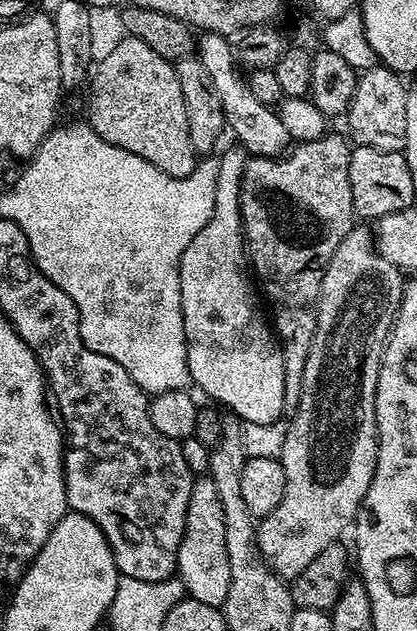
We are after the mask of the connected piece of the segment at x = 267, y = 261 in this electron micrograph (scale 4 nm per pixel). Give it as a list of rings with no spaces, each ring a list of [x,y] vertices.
[[[326,134],[314,140],[294,143],[279,156],[246,159],[241,175],[241,221],[245,227],[247,255],[263,289],[264,299],[267,304],[269,299],[273,307],[271,327],[283,354],[283,406],[289,414],[297,411],[301,401],[303,370],[307,370],[307,354],[311,354],[311,342],[317,333],[317,304],[321,301],[323,274],[331,262],[331,254],[339,250],[339,242],[343,242],[343,238],[347,238],[347,234],[355,227],[349,177],[351,144],[342,136]]]

